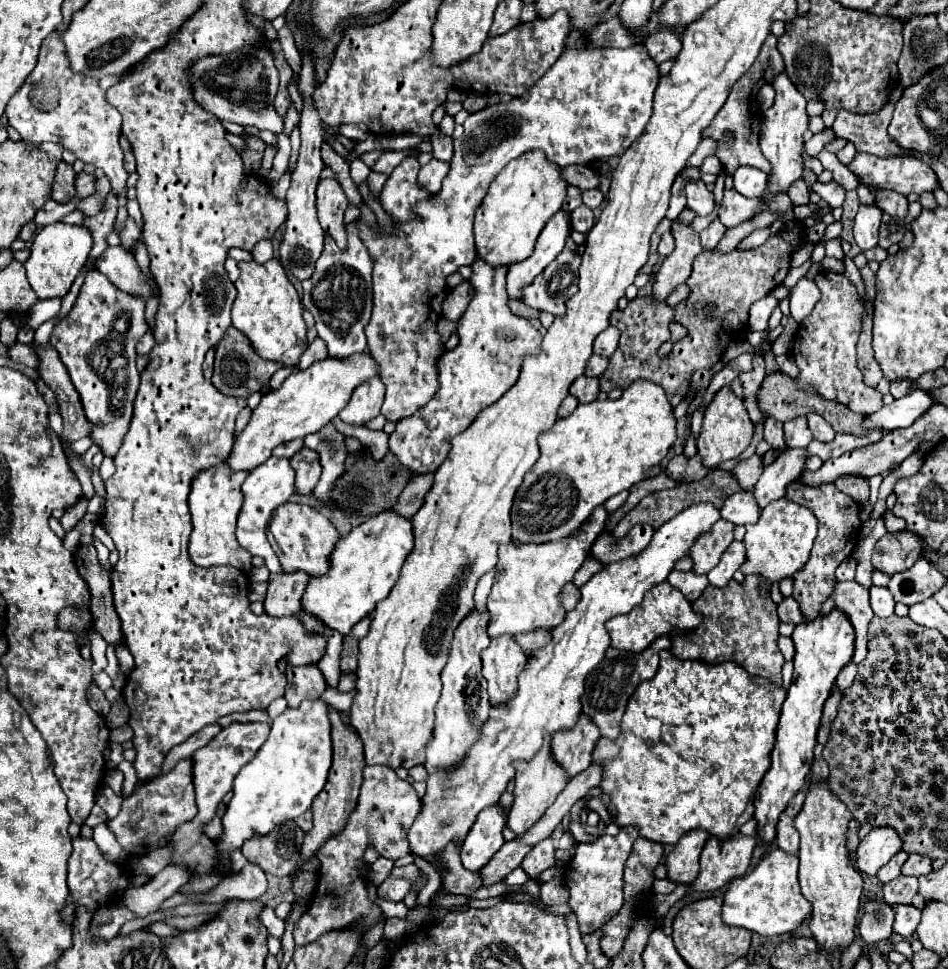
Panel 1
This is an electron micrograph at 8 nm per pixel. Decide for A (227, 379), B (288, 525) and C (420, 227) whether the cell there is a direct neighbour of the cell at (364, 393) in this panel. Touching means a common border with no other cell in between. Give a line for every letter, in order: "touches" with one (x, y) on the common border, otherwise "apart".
A: apart
B: apart
C: touches (384, 393)

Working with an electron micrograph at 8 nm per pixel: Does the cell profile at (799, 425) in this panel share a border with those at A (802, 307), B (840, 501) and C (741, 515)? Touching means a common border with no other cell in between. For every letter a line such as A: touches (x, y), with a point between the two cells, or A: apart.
A: apart
B: apart
C: apart

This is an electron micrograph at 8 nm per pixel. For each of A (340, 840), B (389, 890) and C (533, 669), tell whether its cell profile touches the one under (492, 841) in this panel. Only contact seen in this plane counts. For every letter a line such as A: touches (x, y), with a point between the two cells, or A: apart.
A: apart
B: apart
C: touches (476, 819)

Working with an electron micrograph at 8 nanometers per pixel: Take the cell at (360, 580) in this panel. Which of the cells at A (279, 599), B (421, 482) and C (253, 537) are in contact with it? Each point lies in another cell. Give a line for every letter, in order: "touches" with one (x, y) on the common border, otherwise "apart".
A: touches (304, 593)
B: touches (400, 513)
C: apart

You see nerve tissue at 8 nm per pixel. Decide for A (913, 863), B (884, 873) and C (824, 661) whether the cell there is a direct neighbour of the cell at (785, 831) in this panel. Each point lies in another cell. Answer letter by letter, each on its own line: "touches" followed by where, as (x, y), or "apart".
A: apart
B: apart
C: touches (776, 824)

